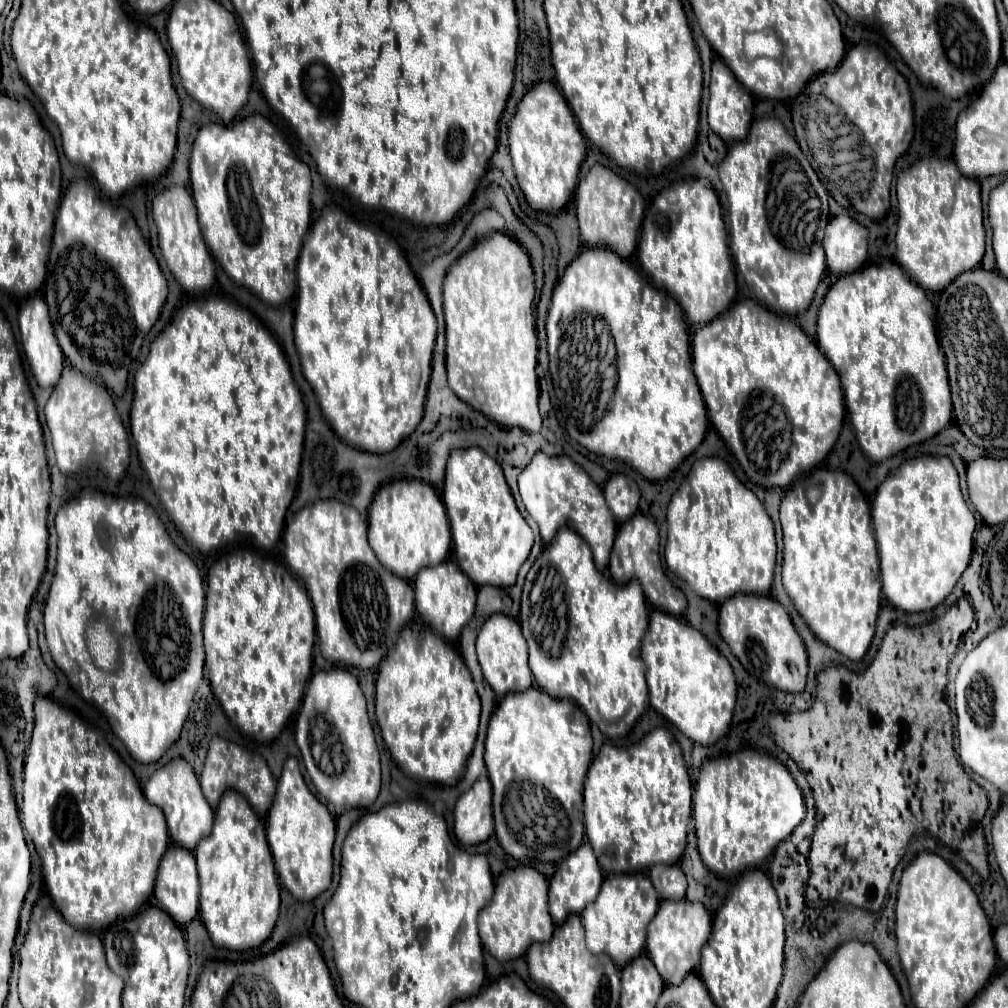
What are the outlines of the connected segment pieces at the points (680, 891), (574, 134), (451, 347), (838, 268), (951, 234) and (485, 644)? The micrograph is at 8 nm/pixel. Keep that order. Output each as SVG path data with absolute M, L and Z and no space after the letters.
M656 864L650 868L650 880L660 900L682 900L686 894L686 876L678 864Z
M540 82L526 92L510 124L508 146L514 174L528 206L540 212L560 210L576 190L586 142L564 96L552 82Z
M492 234L484 242L462 254L444 278L444 318L446 318L446 372L456 396L494 420L502 428L538 432L542 418L538 412L536 356L538 338L534 326L534 272L526 250L506 234Z
M836 216L826 226L824 252L830 272L856 272L868 254L868 230L850 216Z
M924 158L898 178L896 262L926 292L944 290L960 272L978 268L984 258L980 184L966 178L954 160Z
M504 614L490 616L478 632L476 652L484 678L496 696L504 696L508 692L524 692L532 686L532 672L528 668L528 644L520 632L520 624L514 618L508 618Z

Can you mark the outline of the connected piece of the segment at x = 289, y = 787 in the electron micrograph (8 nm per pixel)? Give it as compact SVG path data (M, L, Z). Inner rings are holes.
M288 758L282 768L276 800L268 812L266 836L276 874L296 900L310 902L332 884L332 846L336 824L328 808L308 790L296 758Z

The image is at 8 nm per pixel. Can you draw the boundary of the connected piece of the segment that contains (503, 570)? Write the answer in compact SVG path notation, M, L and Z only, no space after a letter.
M466 448L466 450L452 450L448 458L446 468L446 480L444 480L444 506L452 528L452 540L454 540L454 558L456 564L460 564L460 570L476 584L476 586L496 586L496 588L508 588L516 584L516 576L520 566L526 562L528 552L532 548L534 536L526 520L516 508L516 502L512 498L512 492L504 480L502 468L494 458L490 458L482 448Z

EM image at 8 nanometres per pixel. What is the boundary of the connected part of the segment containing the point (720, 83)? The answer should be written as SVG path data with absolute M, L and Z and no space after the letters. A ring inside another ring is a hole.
M722 60L712 64L708 124L724 140L744 140L752 120L754 98L738 84Z

